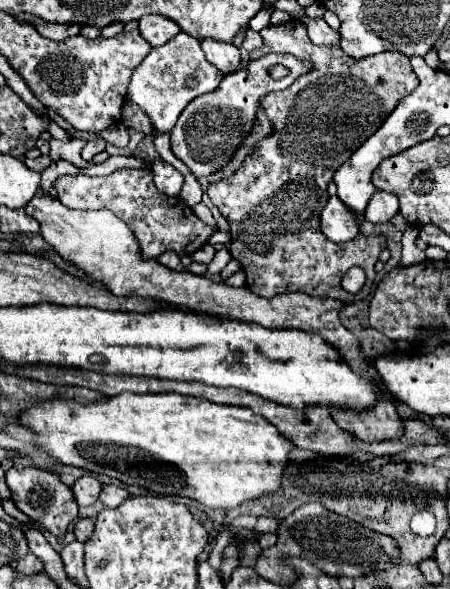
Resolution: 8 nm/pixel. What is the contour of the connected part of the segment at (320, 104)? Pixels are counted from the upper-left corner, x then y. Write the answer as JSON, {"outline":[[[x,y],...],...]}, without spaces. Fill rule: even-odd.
{"outline":[[[300,21],[270,25],[262,29],[260,35],[264,39],[264,45],[262,49],[252,51],[250,59],[258,59],[272,51],[292,53],[296,57],[312,61],[314,69],[308,75],[300,77],[296,83],[292,83],[288,89],[270,93],[262,99],[264,113],[272,123],[274,133],[260,143],[256,153],[252,153],[250,159],[234,175],[218,183],[212,183],[208,187],[208,197],[228,219],[232,233],[230,253],[242,265],[242,271],[246,273],[246,287],[252,293],[260,297],[276,297],[280,293],[302,291],[314,297],[338,299],[344,301],[346,305],[354,301],[364,301],[370,295],[370,287],[376,277],[374,265],[378,261],[380,251],[386,249],[386,239],[382,235],[372,237],[358,235],[354,237],[354,245],[336,245],[320,233],[318,215],[320,209],[324,209],[324,205],[328,203],[326,187],[332,181],[336,169],[344,161],[348,161],[348,157],[370,135],[374,135],[376,129],[380,129],[382,121],[388,119],[388,115],[396,109],[400,99],[404,99],[408,93],[412,93],[412,89],[416,89],[418,77],[410,67],[410,59],[398,51],[384,51],[372,57],[352,59],[338,47],[316,47],[308,39],[306,29]],[[354,265],[360,265],[366,271],[366,285],[358,295],[350,295],[340,287],[342,275]]]}

